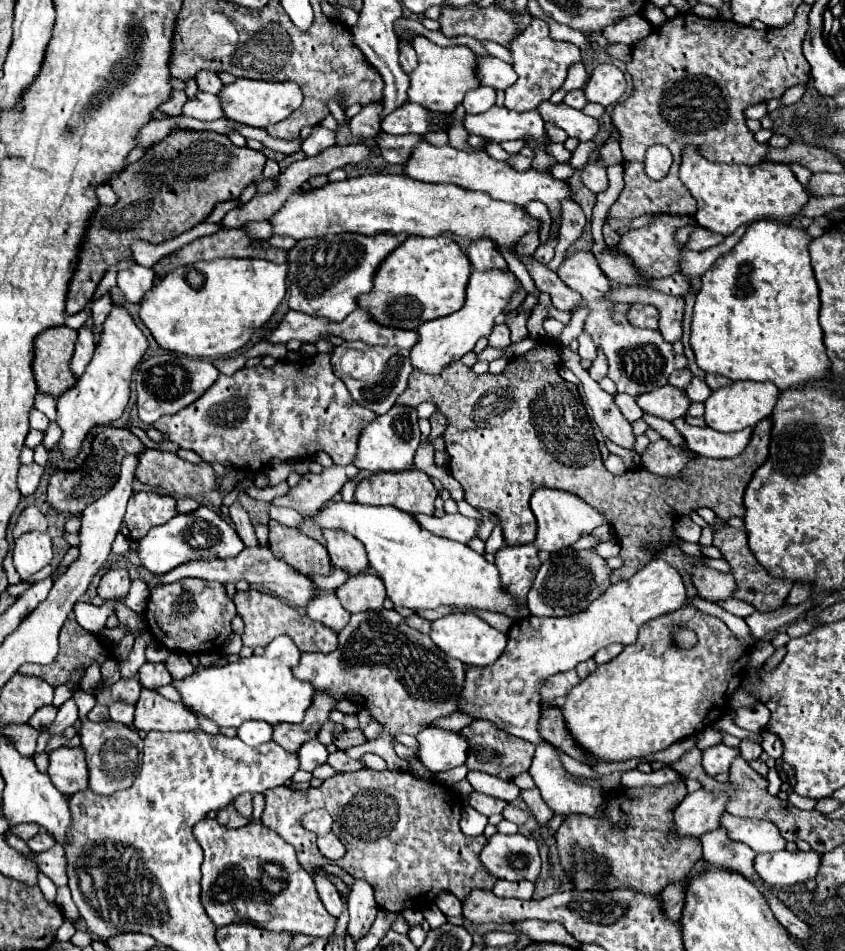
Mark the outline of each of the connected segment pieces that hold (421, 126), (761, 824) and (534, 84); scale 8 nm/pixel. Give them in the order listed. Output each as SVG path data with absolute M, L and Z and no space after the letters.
M406 102L400 110L382 120L382 130L388 134L426 134L430 118L430 110L420 104Z
M724 812L720 826L728 830L728 836L734 842L744 842L754 852L778 852L786 848L786 840L780 836L780 830L772 822L756 818L736 818Z
M532 18L530 26L518 34L516 40L510 44L510 54L514 60L514 70L518 80L506 88L504 108L514 112L528 112L540 106L540 102L548 100L566 80L566 72L570 64L580 60L580 48L570 42L556 42L548 34L548 24L544 20Z

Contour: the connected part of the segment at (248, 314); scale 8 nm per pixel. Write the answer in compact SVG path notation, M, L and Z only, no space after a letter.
M210 260L210 262L196 262L194 268L204 274L202 288L194 290L188 280L188 268L178 268L176 272L170 272L164 280L156 282L152 288L152 294L140 302L140 320L150 330L154 340L160 348L178 352L192 358L220 358L226 354L232 354L240 350L254 330L258 330L264 322L270 320L278 304L282 302L286 294L286 264L274 264L268 260Z

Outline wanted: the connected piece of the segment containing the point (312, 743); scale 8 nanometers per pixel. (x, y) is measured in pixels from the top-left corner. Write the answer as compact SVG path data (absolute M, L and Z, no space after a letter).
M308 740L300 746L298 756L300 756L300 768L306 772L312 772L316 766L326 764L328 752L326 752L326 746L320 744L318 740Z

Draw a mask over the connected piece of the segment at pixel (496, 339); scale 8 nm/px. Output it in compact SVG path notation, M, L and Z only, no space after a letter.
M498 324L498 326L494 326L494 330L492 330L492 334L488 336L488 340L490 340L490 346L492 348L506 348L506 346L510 346L510 330L508 330L508 326L506 324Z

